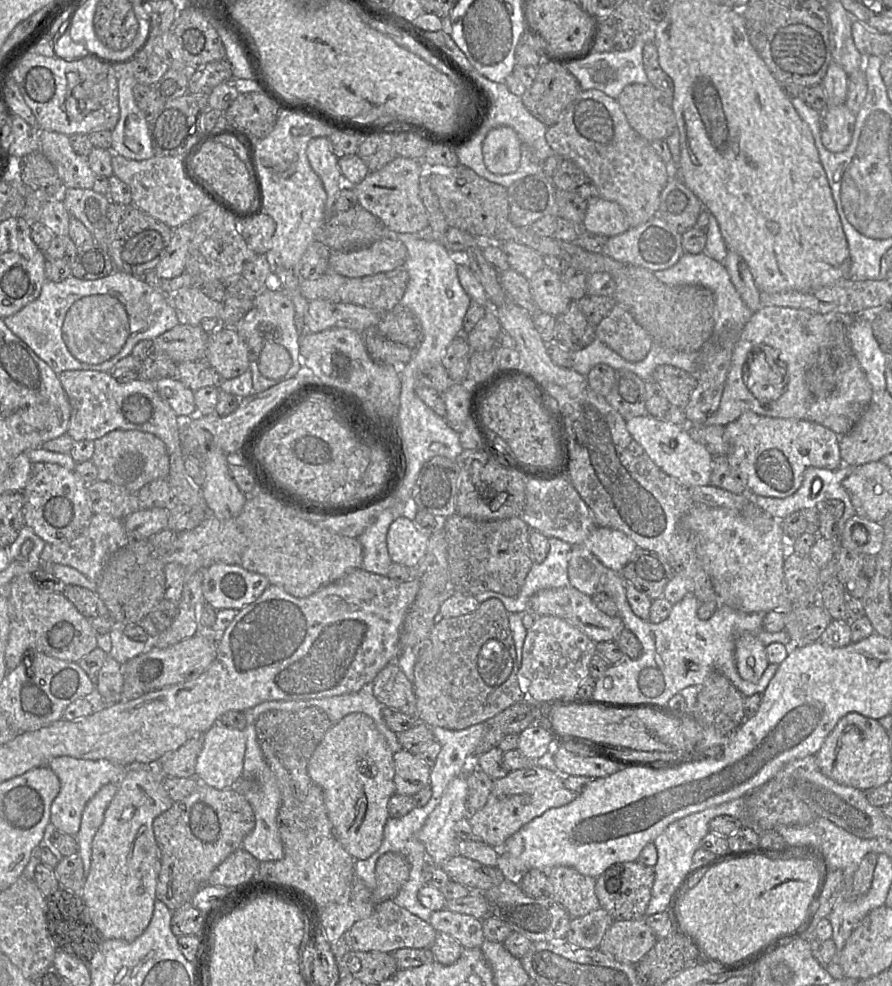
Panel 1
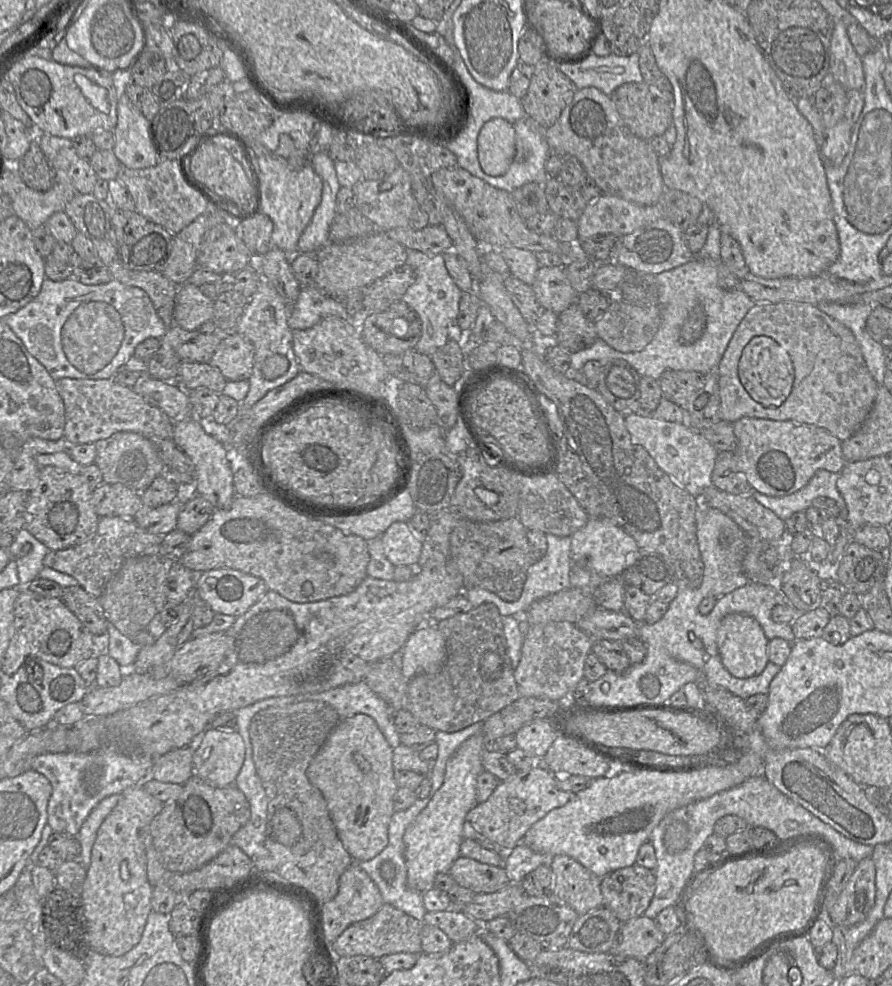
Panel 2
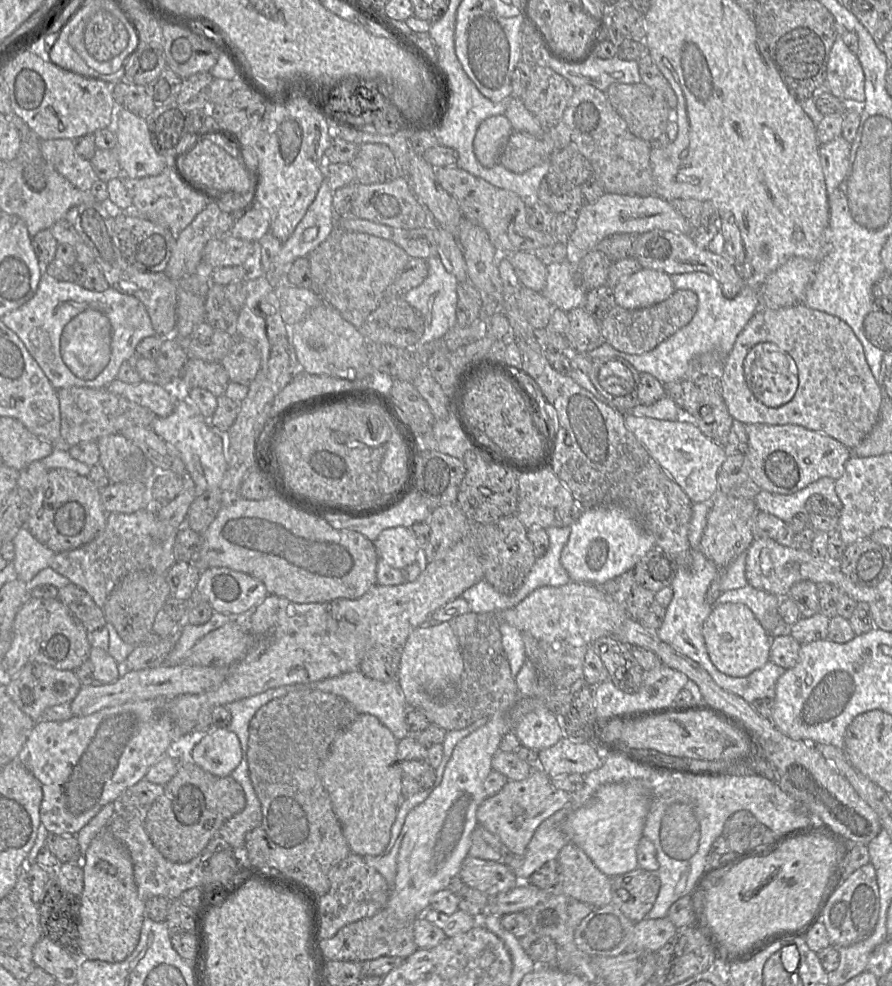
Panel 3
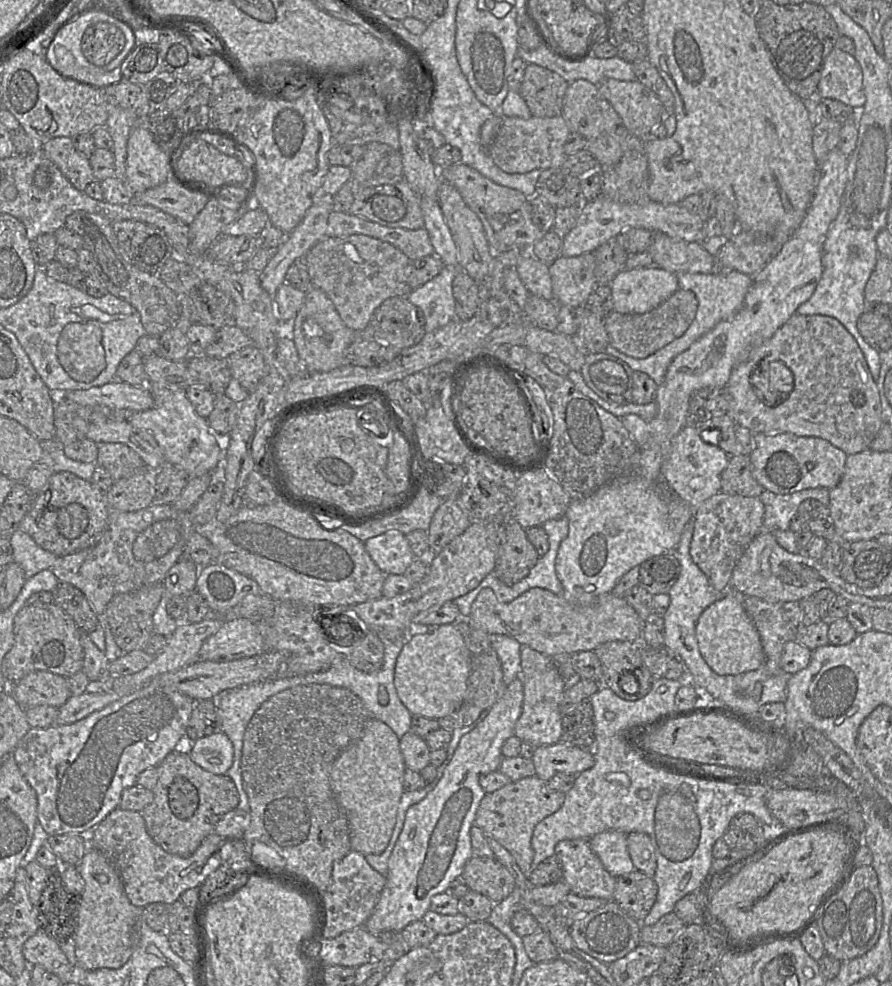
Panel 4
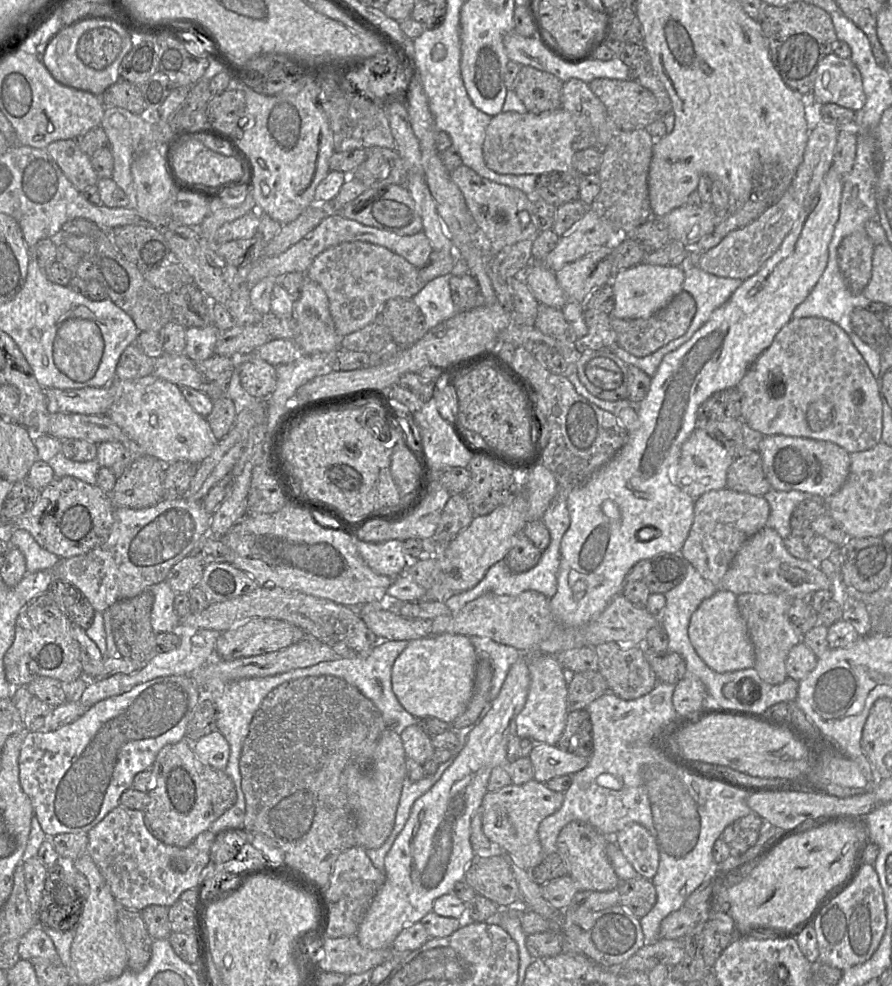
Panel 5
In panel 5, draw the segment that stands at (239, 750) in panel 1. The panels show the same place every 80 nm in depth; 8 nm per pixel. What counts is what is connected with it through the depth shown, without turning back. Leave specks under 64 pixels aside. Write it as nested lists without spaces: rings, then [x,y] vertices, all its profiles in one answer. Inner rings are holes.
[[[216,730],[195,742],[194,753],[201,762],[224,770],[228,763],[230,746],[223,734]]]

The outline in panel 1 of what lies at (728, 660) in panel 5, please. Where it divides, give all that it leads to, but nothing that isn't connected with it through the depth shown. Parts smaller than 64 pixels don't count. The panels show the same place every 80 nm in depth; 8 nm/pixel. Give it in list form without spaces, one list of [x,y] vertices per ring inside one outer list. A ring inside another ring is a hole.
[[[742,633],[735,640],[735,663],[740,677],[756,683],[769,662],[766,647],[751,633]]]

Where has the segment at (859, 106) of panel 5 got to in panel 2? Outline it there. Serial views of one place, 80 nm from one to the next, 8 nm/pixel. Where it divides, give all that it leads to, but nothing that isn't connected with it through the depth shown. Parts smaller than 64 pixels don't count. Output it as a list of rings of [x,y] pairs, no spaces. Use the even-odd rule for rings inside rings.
[[[835,20],[830,42],[829,74],[847,91],[863,91],[862,57],[855,51],[847,33],[847,24]]]

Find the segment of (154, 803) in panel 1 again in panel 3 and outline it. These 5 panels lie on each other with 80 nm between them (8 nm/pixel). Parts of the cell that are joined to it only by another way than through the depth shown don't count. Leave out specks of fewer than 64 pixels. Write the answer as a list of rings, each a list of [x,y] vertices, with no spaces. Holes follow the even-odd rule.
[[[107,825],[92,840],[80,866],[84,872],[78,930],[82,957],[108,963],[122,962],[137,946],[145,918],[145,900],[137,890],[129,851]]]

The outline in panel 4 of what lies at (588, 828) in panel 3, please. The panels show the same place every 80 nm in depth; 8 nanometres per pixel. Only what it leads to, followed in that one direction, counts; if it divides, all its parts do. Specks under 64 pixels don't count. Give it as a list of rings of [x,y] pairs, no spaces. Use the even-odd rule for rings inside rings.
[[[605,831],[592,836],[588,842],[591,850],[612,876],[622,876],[635,870],[627,848],[626,833]]]

